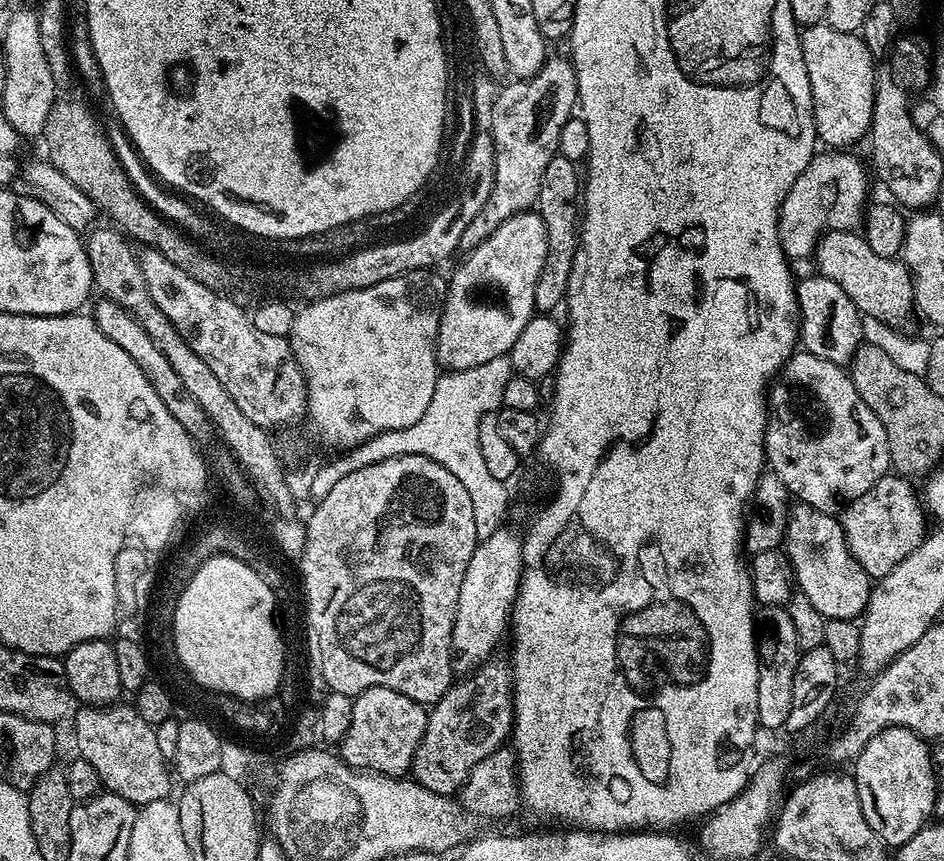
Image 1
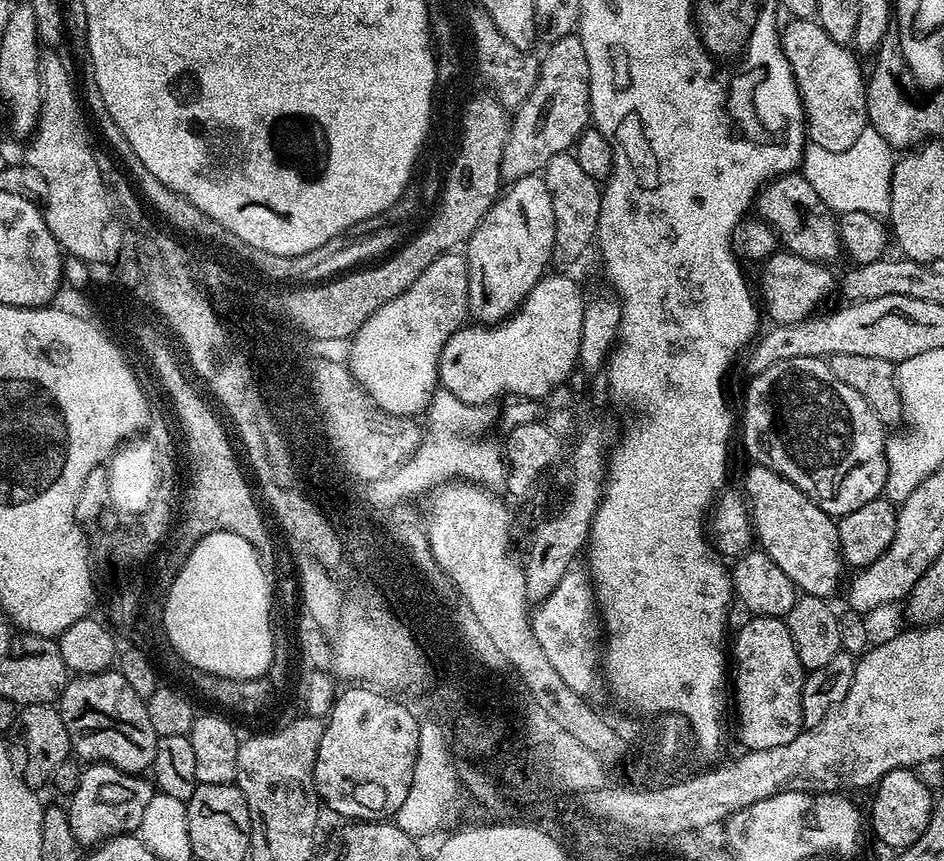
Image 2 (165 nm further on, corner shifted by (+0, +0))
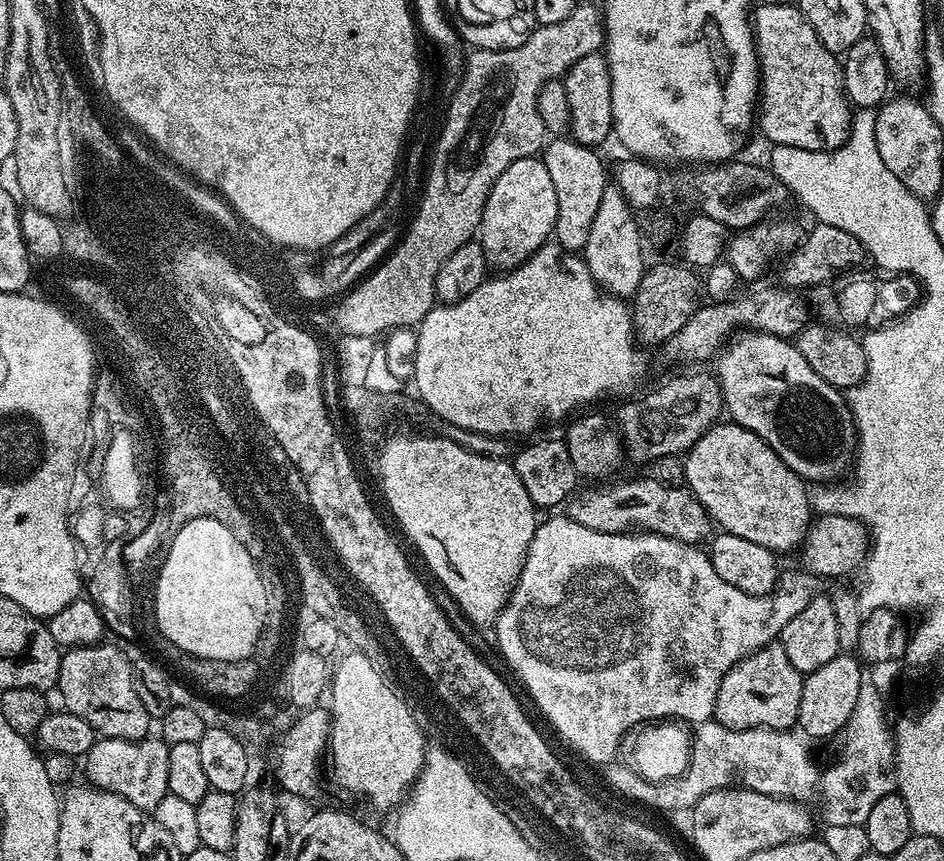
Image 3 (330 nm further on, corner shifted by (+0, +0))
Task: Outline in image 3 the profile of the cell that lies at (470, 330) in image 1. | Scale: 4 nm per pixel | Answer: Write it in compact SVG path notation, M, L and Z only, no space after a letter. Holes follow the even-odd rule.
M531 156L514 162L498 178L494 190L490 190L490 198L484 207L480 219L478 239L484 247L484 257L497 273L510 272L522 262L526 262L542 245L549 243L550 237L556 230L558 218L558 194L554 192L554 181L550 178L550 170L546 170L543 159Z

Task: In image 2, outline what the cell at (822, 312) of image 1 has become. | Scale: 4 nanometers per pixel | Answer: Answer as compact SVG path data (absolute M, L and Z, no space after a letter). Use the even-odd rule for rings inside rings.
M778 250L767 260L763 261L760 272L760 292L764 295L764 304L768 307L768 312L773 316L776 324L803 324L813 315L812 312L828 295L832 292L832 272L831 267L823 263L807 260L798 254L787 250Z

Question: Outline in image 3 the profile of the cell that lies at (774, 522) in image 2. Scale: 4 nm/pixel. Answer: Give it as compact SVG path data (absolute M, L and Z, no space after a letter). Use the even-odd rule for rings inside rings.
M716 422L698 438L695 445L687 450L684 460L684 480L689 492L702 502L704 509L708 511L709 518L713 525L719 526L723 531L730 534L738 534L738 538L746 538L749 542L758 542L758 546L766 546L771 552L783 554L791 550L799 549L804 543L804 535L808 533L808 526L814 516L814 509L810 503L810 492L807 492L805 481L800 479L800 475L758 434L746 430L741 424L735 422Z

